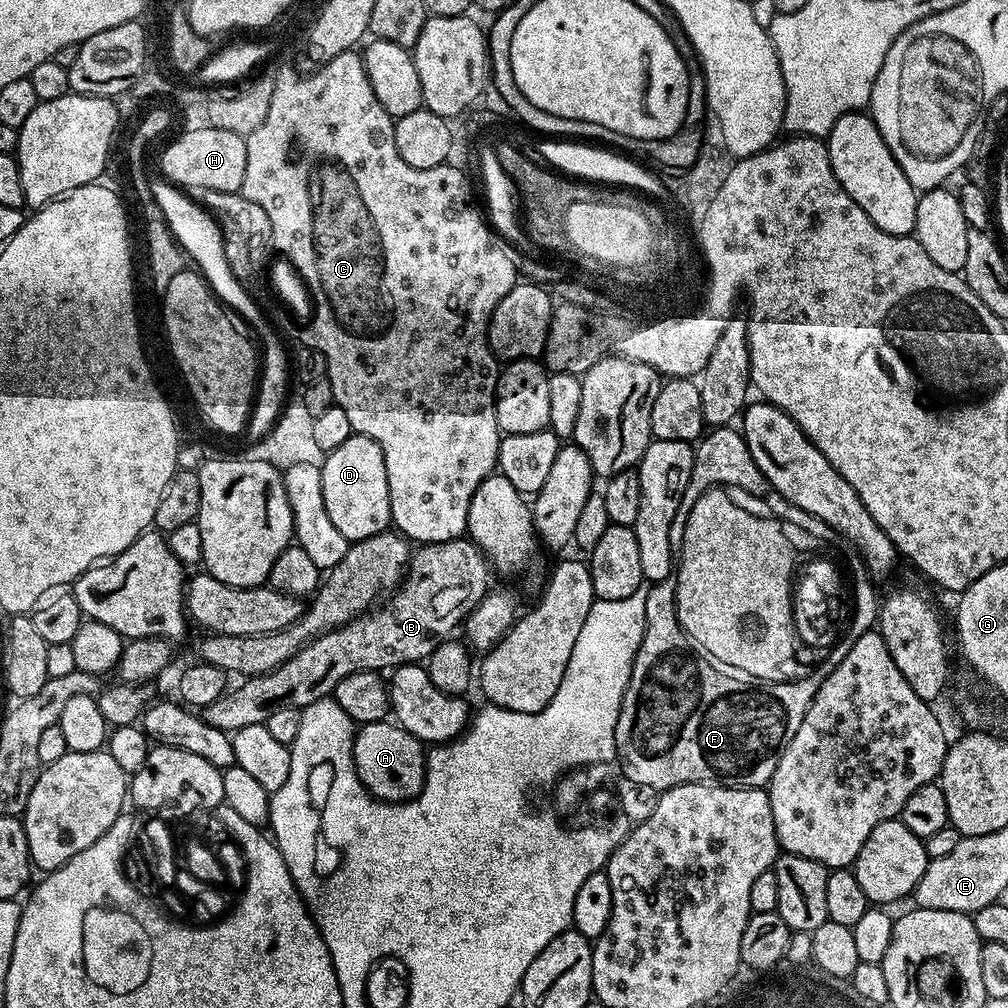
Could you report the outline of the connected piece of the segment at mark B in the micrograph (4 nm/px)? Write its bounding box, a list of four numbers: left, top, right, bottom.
[202,539,490,734]

